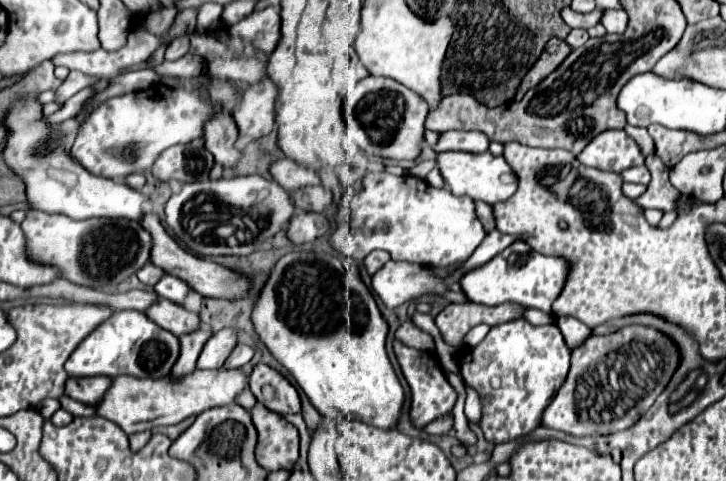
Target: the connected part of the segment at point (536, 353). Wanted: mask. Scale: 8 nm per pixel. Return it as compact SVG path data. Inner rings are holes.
M516 319L502 323L498 327L492 327L486 339L472 351L460 351L458 363L462 367L464 381L474 387L482 397L482 421L480 429L486 437L486 441L498 445L508 443L514 439L520 439L528 433L532 433L536 427L542 425L542 413L550 405L554 393L564 383L568 369L570 369L570 349L566 347L566 341L560 333L560 329L554 323L534 327L526 319Z

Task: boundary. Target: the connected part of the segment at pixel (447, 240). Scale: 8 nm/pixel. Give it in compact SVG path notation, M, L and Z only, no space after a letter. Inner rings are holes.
M386 171L366 173L362 177L362 191L348 197L348 207L348 229L346 223L340 223L328 243L356 261L362 261L374 249L384 249L394 261L446 267L456 261L466 261L486 237L470 197L454 197L450 189L436 189L412 175L396 177Z

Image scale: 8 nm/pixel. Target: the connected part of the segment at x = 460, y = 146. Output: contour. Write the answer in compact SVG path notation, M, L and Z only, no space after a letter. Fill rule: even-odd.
M446 131L440 133L438 143L434 145L436 153L442 151L468 151L468 153L482 153L488 149L488 137L480 131Z

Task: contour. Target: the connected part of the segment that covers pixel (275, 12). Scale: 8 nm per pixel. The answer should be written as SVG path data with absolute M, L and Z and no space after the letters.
M266 7L264 11L254 11L230 27L230 33L236 37L246 37L246 41L254 41L262 53L272 53L280 37L280 9Z

